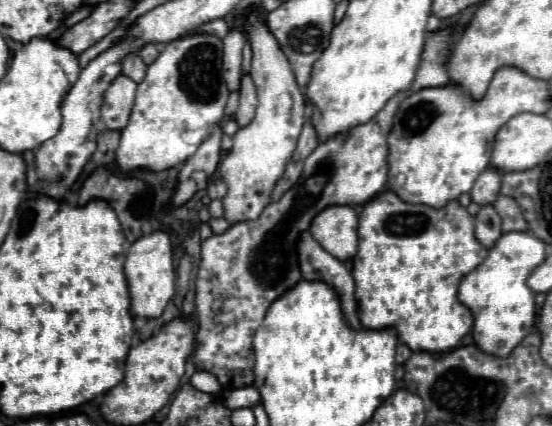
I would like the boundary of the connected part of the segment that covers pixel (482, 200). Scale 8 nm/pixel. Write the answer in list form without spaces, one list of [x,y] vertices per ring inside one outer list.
[[[487,167],[475,181],[471,189],[471,199],[479,205],[489,205],[495,203],[497,193],[501,189],[501,173],[493,167]]]

